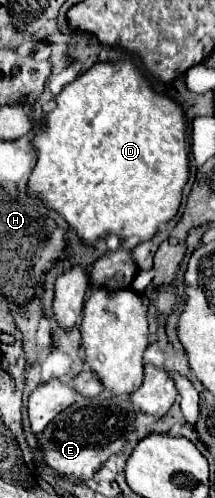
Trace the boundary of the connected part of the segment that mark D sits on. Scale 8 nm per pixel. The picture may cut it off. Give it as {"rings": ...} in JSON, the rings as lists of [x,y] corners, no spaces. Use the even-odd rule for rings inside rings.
{"rings":[[[119,60],[115,64],[95,64],[93,68],[89,68],[85,74],[77,76],[71,84],[67,84],[61,94],[55,98],[57,108],[49,114],[45,114],[39,132],[35,134],[35,138],[31,140],[31,146],[37,152],[37,164],[33,168],[33,174],[29,178],[27,184],[27,194],[31,194],[31,198],[37,198],[39,202],[43,202],[43,206],[51,212],[57,212],[59,216],[65,218],[65,222],[77,232],[77,236],[81,238],[81,242],[85,246],[93,246],[99,238],[105,238],[109,234],[121,238],[121,240],[129,240],[129,238],[139,238],[139,242],[147,242],[155,236],[155,232],[159,230],[161,224],[167,224],[179,210],[181,204],[181,192],[183,186],[189,178],[189,152],[187,152],[187,136],[185,136],[185,118],[183,118],[183,110],[171,100],[165,98],[163,94],[153,92],[153,88],[149,86],[147,78],[137,70],[137,66],[129,60]]]}

